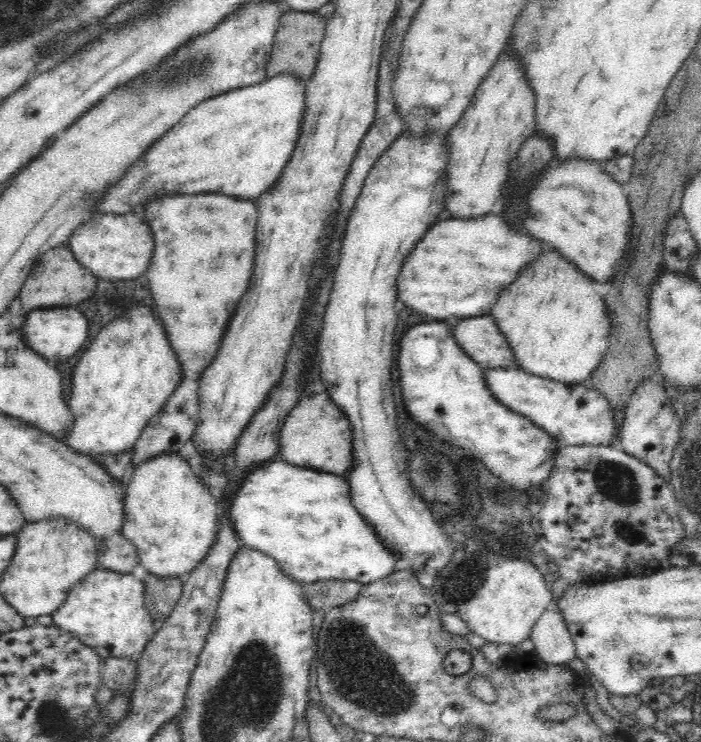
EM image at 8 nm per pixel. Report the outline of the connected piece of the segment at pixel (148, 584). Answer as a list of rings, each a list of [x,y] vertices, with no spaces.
[[[148,573],[145,579],[145,604],[146,611],[150,618],[153,618],[153,621],[156,622],[157,627],[161,626],[168,620],[167,616],[173,611],[173,608],[177,605],[177,602],[180,600],[180,597],[183,593],[183,588],[188,574],[180,575],[177,577],[166,577],[160,578],[154,574]]]

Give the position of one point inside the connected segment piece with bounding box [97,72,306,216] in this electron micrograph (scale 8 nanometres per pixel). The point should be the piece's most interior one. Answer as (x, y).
(237, 143)

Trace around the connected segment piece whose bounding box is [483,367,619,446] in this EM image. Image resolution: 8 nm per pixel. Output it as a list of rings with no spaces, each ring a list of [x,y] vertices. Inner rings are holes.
[[[517,367],[483,368],[483,380],[490,395],[511,412],[521,414],[546,431],[559,446],[574,444],[606,444],[617,445],[615,438],[619,436],[613,411],[602,393],[596,389],[588,389],[587,384],[567,386],[554,380],[533,376]]]

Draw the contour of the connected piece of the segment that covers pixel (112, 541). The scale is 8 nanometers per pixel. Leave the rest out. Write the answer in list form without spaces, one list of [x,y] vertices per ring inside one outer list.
[[[121,532],[97,543],[97,566],[119,573],[131,573],[138,564],[135,546]]]

